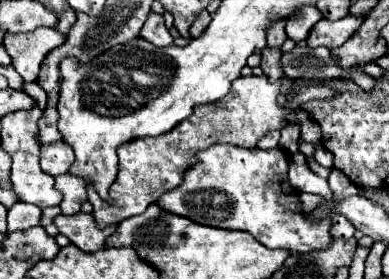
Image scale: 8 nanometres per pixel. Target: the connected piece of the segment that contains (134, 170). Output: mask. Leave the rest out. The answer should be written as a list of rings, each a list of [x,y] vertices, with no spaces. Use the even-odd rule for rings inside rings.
[[[265,74],[261,76],[249,76],[249,78],[237,78],[231,86],[231,92],[221,98],[219,102],[195,106],[193,114],[179,122],[173,130],[157,136],[157,138],[135,138],[131,142],[125,142],[117,148],[119,156],[119,174],[117,180],[112,184],[109,194],[111,204],[101,200],[97,190],[81,180],[79,176],[67,172],[63,176],[55,178],[57,190],[63,190],[63,202],[61,202],[61,214],[77,214],[81,212],[81,204],[87,200],[93,204],[93,216],[97,228],[105,228],[109,224],[121,222],[125,218],[131,218],[135,214],[143,214],[145,208],[159,200],[161,194],[167,190],[173,190],[181,184],[183,172],[195,162],[195,152],[205,150],[213,144],[237,144],[245,148],[253,148],[257,140],[269,132],[269,130],[281,130],[287,124],[287,116],[301,110],[301,104],[309,100],[331,100],[339,96],[335,88],[329,88],[325,84],[327,80],[301,80],[301,84],[295,88],[289,88],[285,94],[287,102],[285,106],[279,106],[277,98],[281,94],[283,80],[269,82]],[[87,186],[87,192],[85,192]]]

